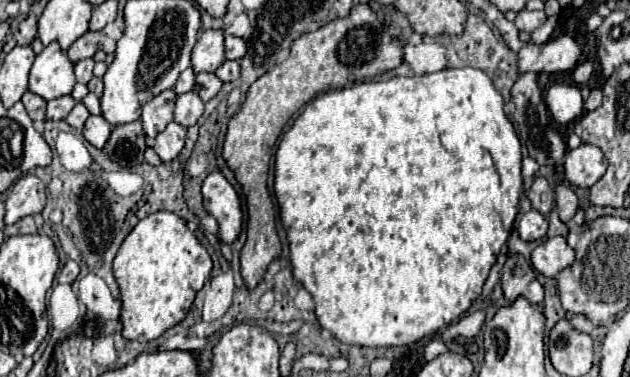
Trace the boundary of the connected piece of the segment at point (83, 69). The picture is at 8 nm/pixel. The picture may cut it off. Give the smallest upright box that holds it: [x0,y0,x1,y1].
[74,58,94,84]

